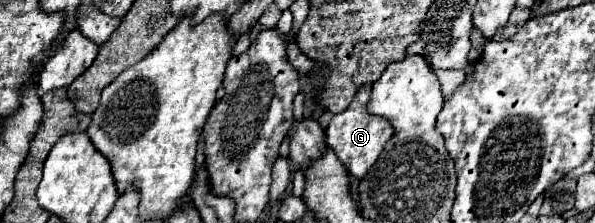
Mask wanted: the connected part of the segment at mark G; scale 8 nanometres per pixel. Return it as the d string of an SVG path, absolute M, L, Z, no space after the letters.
M363 86L353 102L349 104L349 108L337 116L333 116L333 120L329 122L327 130L325 130L325 142L329 148L333 148L333 152L337 154L339 162L345 166L345 170L355 176L355 178L363 178L369 168L377 162L383 146L387 144L387 140L393 136L393 126L381 118L381 116L371 116L367 112L367 102L369 102L369 96L371 96L371 86Z

